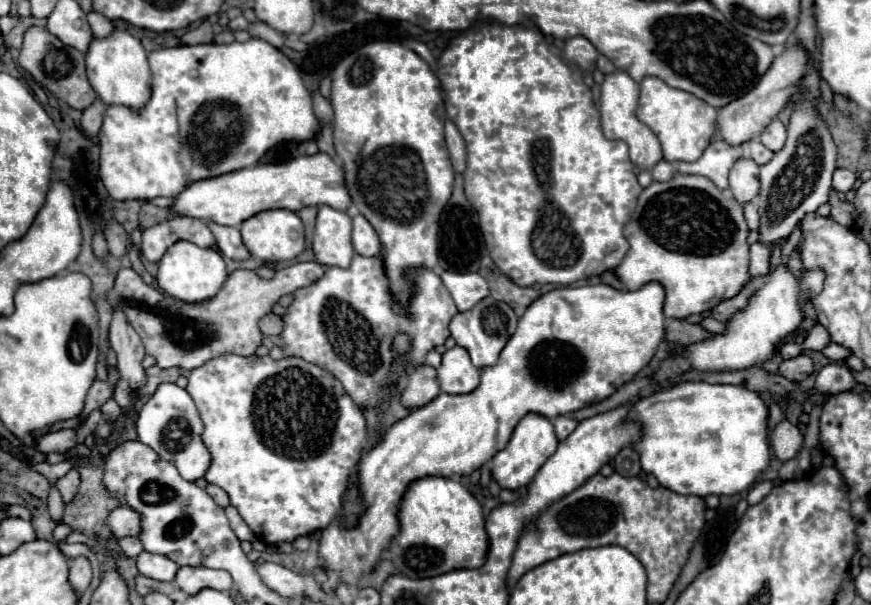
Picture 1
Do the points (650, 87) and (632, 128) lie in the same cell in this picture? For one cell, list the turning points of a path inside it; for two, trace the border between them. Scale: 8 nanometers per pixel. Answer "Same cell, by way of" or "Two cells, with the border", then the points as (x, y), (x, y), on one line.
Two cells, with the border (640, 83), (636, 115), (645, 126), (651, 129), (651, 132), (659, 140), (663, 151), (663, 159)

